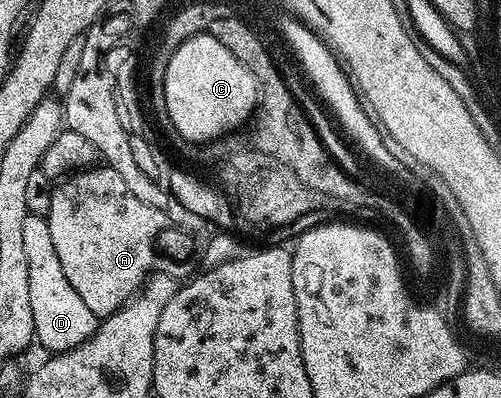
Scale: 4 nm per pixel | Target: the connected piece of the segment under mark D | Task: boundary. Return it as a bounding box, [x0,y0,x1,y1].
[22,213,97,354]

